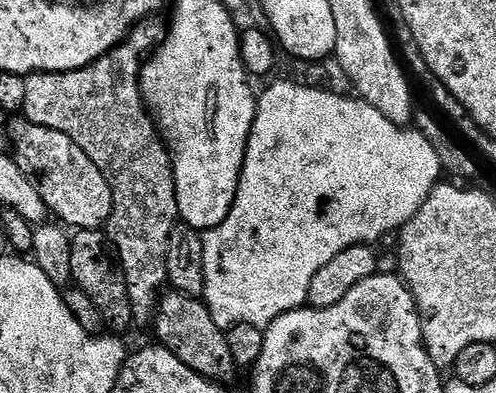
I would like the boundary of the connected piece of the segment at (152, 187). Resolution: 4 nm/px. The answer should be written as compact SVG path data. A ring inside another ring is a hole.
M144 27L133 31L111 49L106 56L99 57L86 68L74 72L34 72L25 77L27 98L24 111L32 124L47 126L67 134L95 166L107 178L113 195L113 217L107 225L109 241L117 247L121 265L127 278L127 294L131 298L133 319L138 325L148 325L157 311L157 301L169 284L167 268L167 242L171 242L171 230L179 223L179 206L175 194L173 160L165 147L157 125L141 98L141 66L151 50L159 44L159 36L144 32Z

